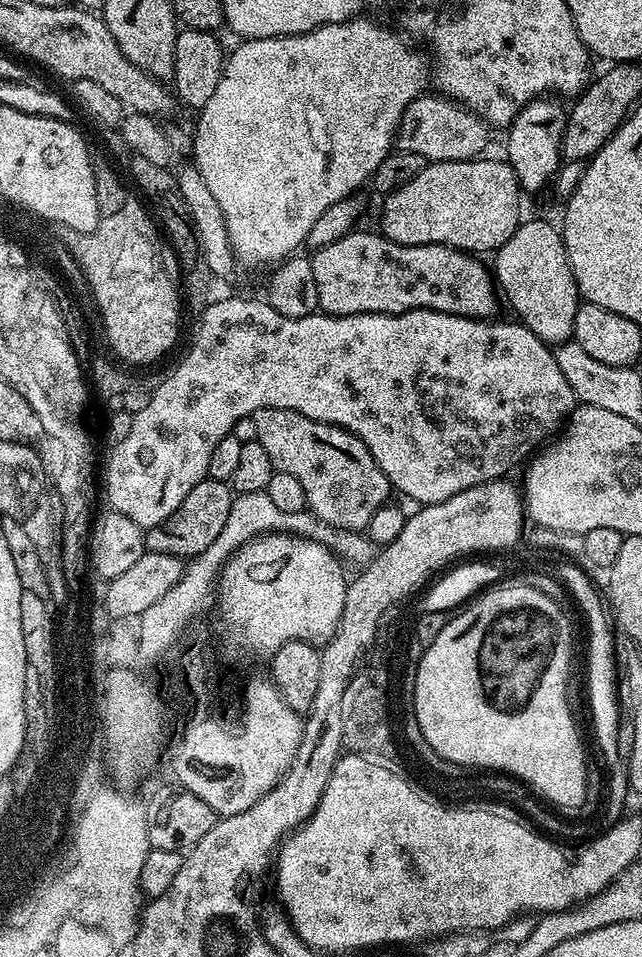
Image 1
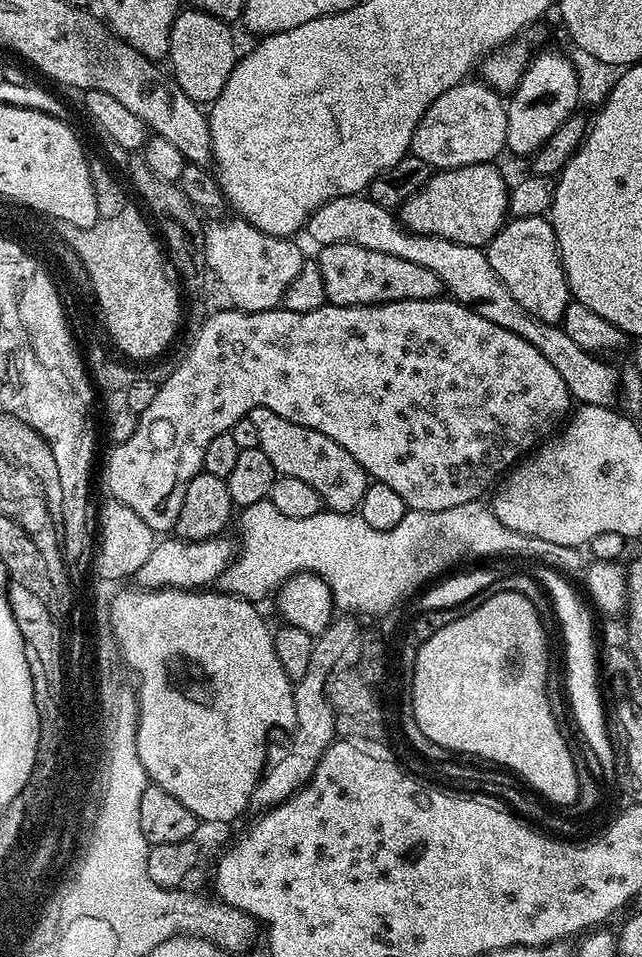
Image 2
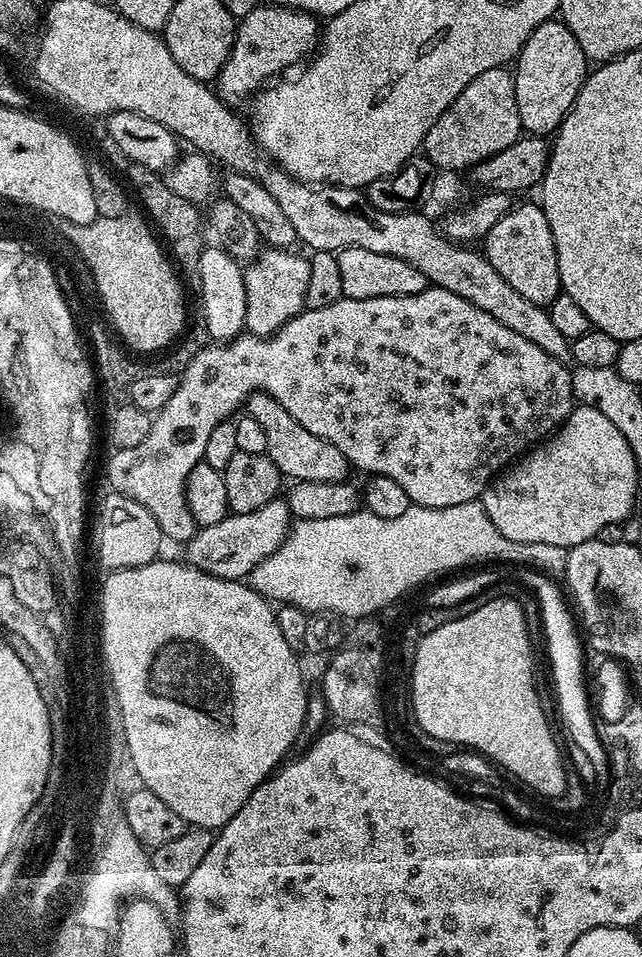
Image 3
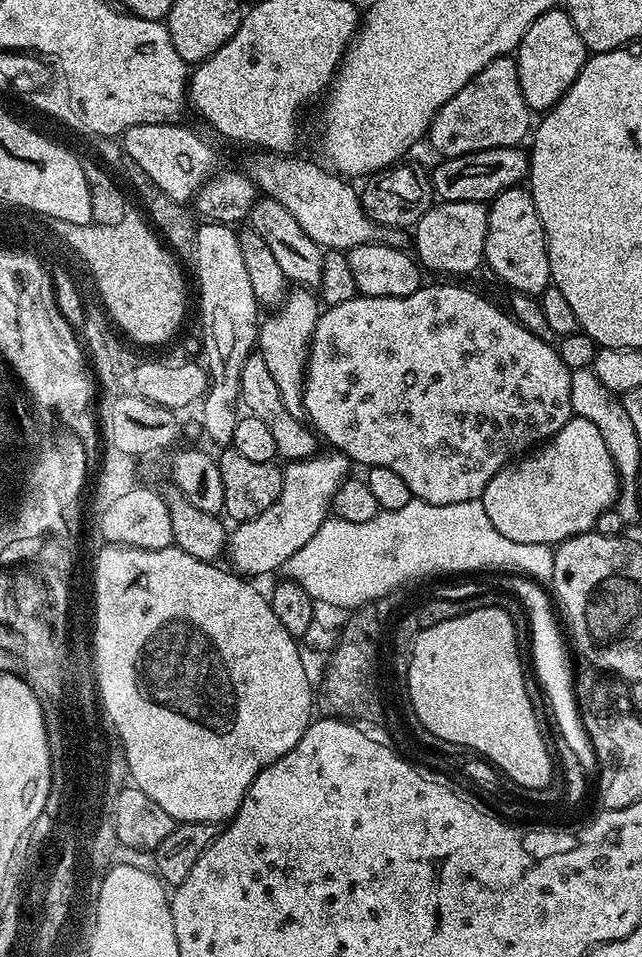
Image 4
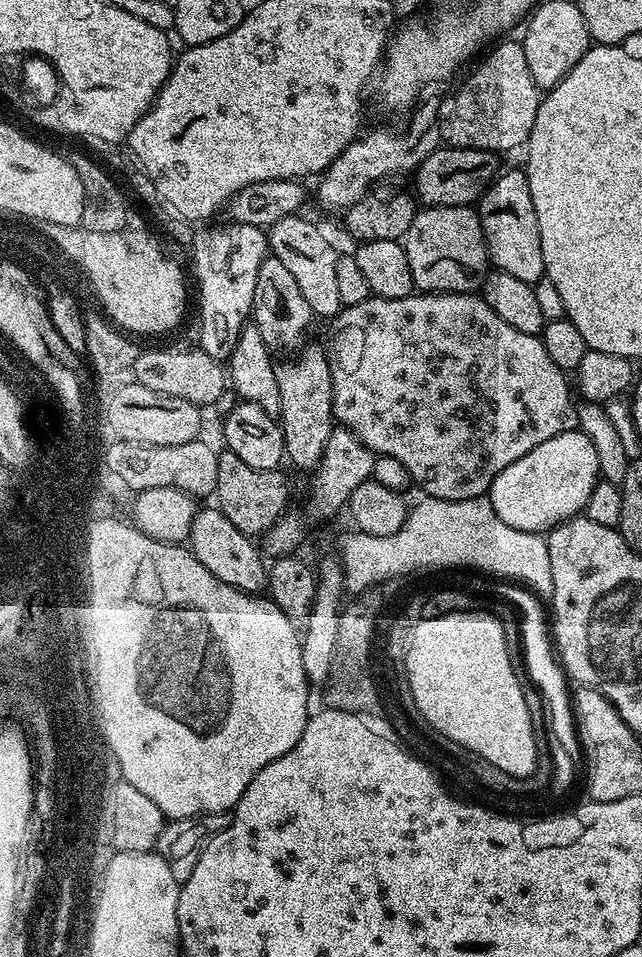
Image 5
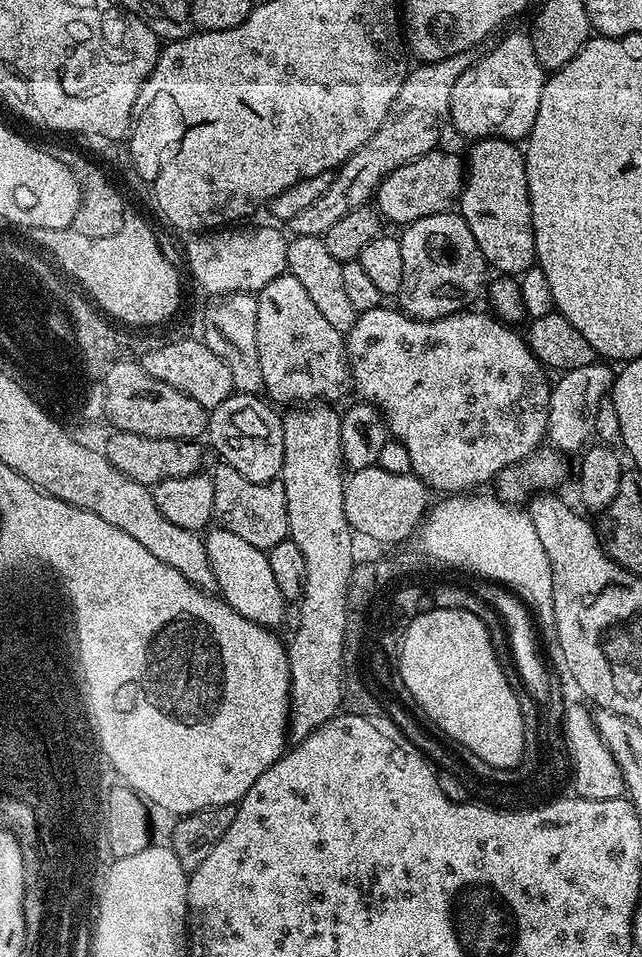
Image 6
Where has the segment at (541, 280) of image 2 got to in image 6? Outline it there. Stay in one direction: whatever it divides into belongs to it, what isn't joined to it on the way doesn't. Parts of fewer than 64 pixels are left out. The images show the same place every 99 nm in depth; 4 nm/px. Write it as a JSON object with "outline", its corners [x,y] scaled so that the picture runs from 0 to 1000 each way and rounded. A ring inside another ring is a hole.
{"outline":[[[771,144],[740,147],[731,155],[735,156],[726,162],[726,183],[713,210],[713,223],[738,245],[759,279],[766,282],[774,280],[774,285],[793,289],[808,289],[835,276],[816,160],[799,147]]]}

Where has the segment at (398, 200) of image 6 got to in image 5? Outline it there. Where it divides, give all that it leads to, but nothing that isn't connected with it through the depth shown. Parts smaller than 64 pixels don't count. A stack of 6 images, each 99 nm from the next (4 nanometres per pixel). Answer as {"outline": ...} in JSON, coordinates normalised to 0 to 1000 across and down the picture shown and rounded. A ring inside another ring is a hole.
{"outline":[[[687,153],[645,177],[646,208],[665,216],[740,214],[780,179],[782,172],[773,167],[777,166],[769,159]]]}

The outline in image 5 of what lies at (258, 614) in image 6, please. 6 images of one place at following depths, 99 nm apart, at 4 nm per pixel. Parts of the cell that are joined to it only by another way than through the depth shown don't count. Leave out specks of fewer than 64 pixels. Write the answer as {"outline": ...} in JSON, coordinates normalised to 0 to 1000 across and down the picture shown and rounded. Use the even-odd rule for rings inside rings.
{"outline":[[[313,530],[307,534],[290,568],[299,580],[308,583],[308,587],[315,587],[315,591],[321,591],[327,600],[333,600],[333,604],[394,621],[403,620],[413,613],[414,585],[405,582],[408,577],[400,565],[377,558],[377,554],[371,554],[371,550],[364,550],[364,545],[358,545],[358,541],[352,541],[352,537],[346,537],[341,531]]]}

